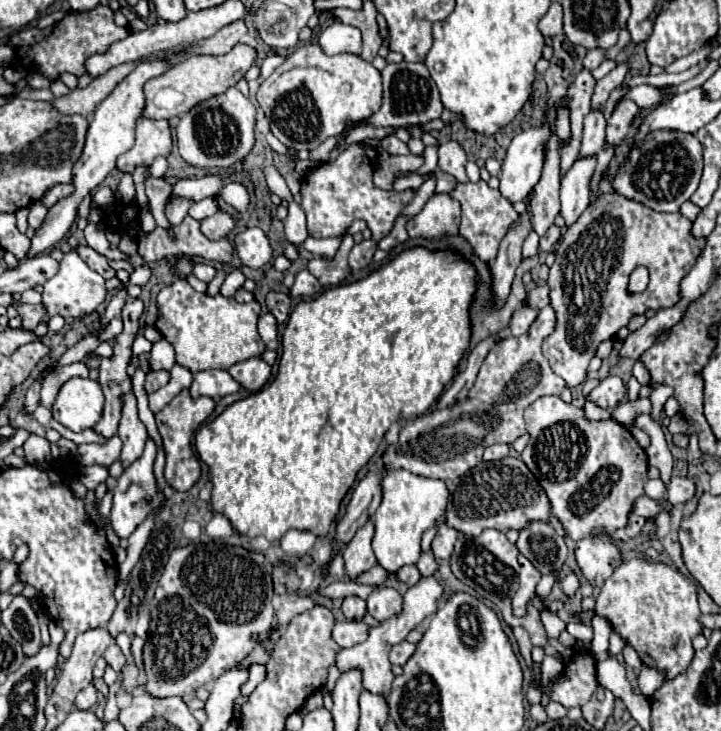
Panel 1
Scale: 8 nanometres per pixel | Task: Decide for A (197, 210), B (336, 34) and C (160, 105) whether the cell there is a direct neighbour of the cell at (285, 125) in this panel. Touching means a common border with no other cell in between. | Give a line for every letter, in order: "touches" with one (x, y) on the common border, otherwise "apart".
A: apart
B: touches (334, 54)
C: apart

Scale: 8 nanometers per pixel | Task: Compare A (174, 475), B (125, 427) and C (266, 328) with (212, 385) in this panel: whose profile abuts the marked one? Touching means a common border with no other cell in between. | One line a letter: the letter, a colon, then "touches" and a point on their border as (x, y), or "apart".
A: touches (201, 395)
B: apart
C: apart

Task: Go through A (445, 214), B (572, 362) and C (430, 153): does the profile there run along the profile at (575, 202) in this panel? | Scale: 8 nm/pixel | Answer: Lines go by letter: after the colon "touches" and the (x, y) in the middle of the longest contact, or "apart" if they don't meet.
A: apart
B: touches (580, 214)
C: apart

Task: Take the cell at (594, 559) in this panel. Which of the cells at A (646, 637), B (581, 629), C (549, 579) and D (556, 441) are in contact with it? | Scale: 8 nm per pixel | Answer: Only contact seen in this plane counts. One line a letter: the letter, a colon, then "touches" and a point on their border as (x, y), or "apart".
A: touches (611, 573)
B: apart
C: apart
D: touches (592, 535)

